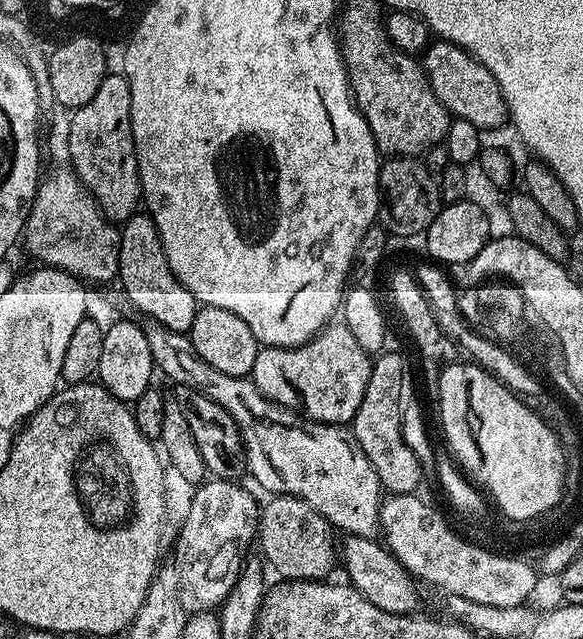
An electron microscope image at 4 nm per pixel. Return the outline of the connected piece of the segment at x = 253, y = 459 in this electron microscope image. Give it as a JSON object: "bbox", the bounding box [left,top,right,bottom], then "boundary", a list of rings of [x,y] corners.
{"bbox":[140,317,384,539],"boundary":[[[143,317],[140,322],[144,336],[148,336],[148,348],[152,348],[152,360],[159,371],[162,370],[178,386],[188,386],[199,390],[204,396],[208,396],[238,426],[242,437],[242,446],[246,450],[245,469],[263,486],[275,495],[290,494],[293,498],[304,500],[320,516],[324,516],[335,531],[342,530],[343,535],[355,534],[360,537],[377,539],[380,534],[378,521],[380,520],[380,508],[384,501],[384,491],[380,480],[376,476],[376,468],[364,456],[364,448],[354,438],[353,429],[342,424],[332,422],[313,422],[311,418],[300,416],[299,411],[289,410],[286,406],[276,404],[265,398],[256,388],[256,384],[249,378],[237,378],[228,376],[224,372],[216,372],[212,364],[208,364],[196,352],[189,333],[181,334],[164,328],[156,320]]]}

